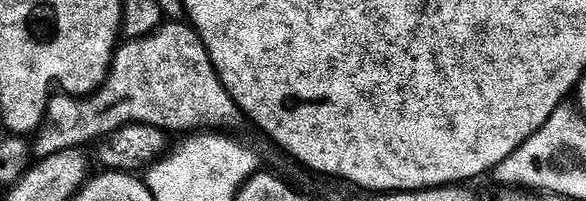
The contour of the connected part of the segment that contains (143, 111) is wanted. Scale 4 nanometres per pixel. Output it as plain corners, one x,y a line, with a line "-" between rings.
163,23
153,33
137,39
125,41
113,53
112,65
104,83
91,96
83,97
77,104
74,114
75,99
71,96
57,94
52,97
47,106
44,121
37,129
32,150
41,160
56,156
58,153
75,151
82,148
94,138
109,137
118,129
129,124
144,124
151,128
171,134
180,132
186,134
191,130
202,130
210,124
236,124
242,120
240,108
230,98
230,94
222,86
214,66
210,62
210,54
206,46
200,41
200,35
195,28
184,24

